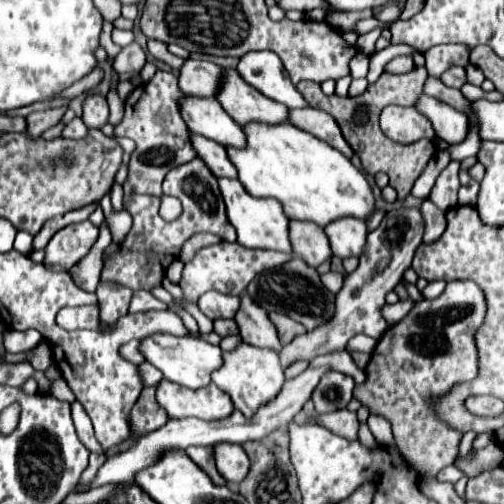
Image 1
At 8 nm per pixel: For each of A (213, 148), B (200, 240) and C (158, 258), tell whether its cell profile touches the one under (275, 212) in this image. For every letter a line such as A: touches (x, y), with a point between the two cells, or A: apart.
A: touches (227, 176)
B: apart
C: touches (226, 209)

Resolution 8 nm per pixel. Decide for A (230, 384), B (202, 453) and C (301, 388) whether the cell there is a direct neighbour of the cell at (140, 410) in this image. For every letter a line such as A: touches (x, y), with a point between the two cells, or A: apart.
A: apart
B: apart
C: touches (137, 440)

